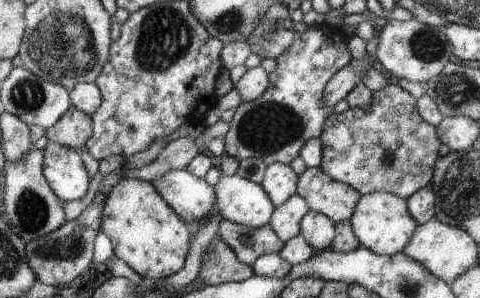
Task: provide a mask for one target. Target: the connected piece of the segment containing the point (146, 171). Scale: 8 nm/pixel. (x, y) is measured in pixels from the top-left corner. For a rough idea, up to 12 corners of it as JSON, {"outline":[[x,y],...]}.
{"outline":[[193,136],[174,138],[150,164],[123,177],[155,183],[200,153]]}

